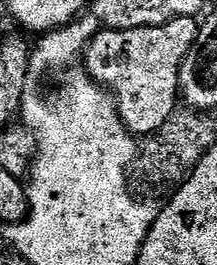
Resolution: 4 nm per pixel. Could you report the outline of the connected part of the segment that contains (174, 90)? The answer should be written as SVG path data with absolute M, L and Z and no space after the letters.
M176 17L162 25L134 29L102 28L83 50L84 68L98 85L117 98L121 122L134 135L152 135L179 108L181 68L199 35L198 18Z

